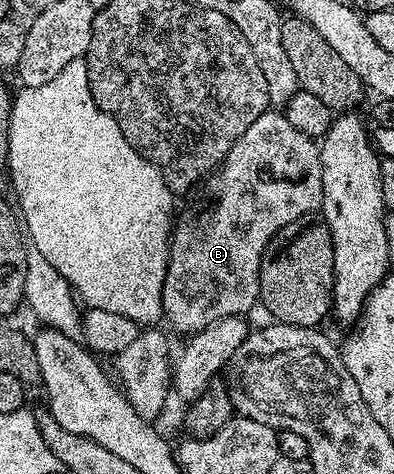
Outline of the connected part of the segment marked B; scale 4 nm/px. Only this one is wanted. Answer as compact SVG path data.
M267 111L252 123L252 127L248 127L248 131L244 131L244 135L240 135L240 139L236 139L214 179L214 206L210 209L210 221L193 225L190 221L179 220L170 239L162 316L165 324L185 335L198 333L225 317L249 314L249 309L259 304L260 263L268 243L288 223L311 216L321 206L322 155L315 138L292 127L285 112Z

